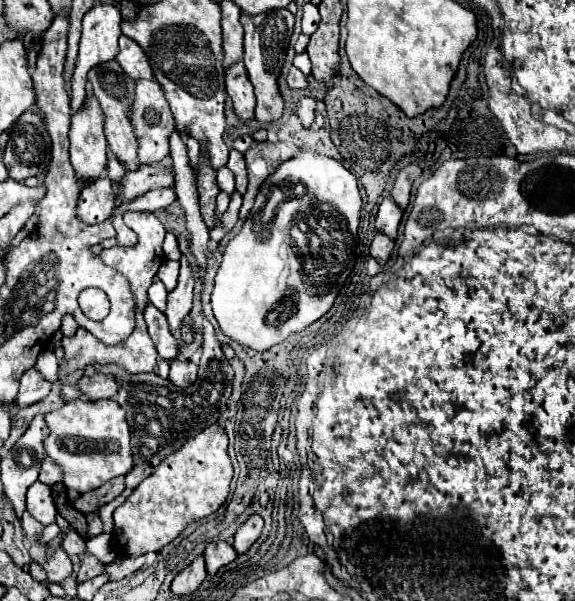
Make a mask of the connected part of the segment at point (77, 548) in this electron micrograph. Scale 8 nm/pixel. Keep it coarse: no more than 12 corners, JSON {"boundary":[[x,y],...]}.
{"boundary":[[75,531],[63,533],[61,547],[69,555],[85,551],[85,539]]}

